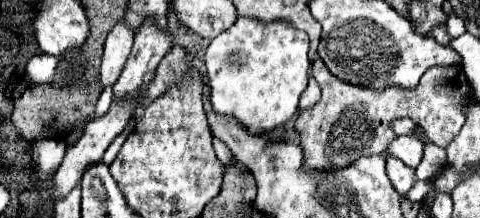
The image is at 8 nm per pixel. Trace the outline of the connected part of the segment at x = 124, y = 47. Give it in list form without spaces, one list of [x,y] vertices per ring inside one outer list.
[[[122,20],[122,24],[116,24],[114,30],[108,34],[106,46],[104,46],[104,56],[102,56],[102,66],[100,66],[102,88],[112,86],[118,80],[118,76],[128,60],[132,40],[134,40],[134,34],[130,32],[130,28],[126,28],[124,20]]]

